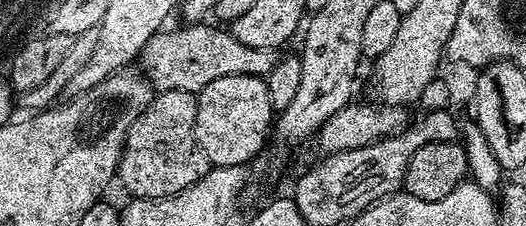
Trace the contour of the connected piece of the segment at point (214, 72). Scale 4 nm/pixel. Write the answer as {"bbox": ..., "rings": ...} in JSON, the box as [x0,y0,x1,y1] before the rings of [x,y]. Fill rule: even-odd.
{"bbox":[140,23,280,94],"rings":[[[190,23],[186,29],[174,29],[171,33],[159,31],[143,47],[140,54],[140,69],[147,81],[158,93],[164,91],[188,91],[197,94],[212,79],[224,79],[224,75],[256,75],[265,78],[277,63],[280,53],[268,47],[244,47],[233,32],[226,33],[217,24]]]}

